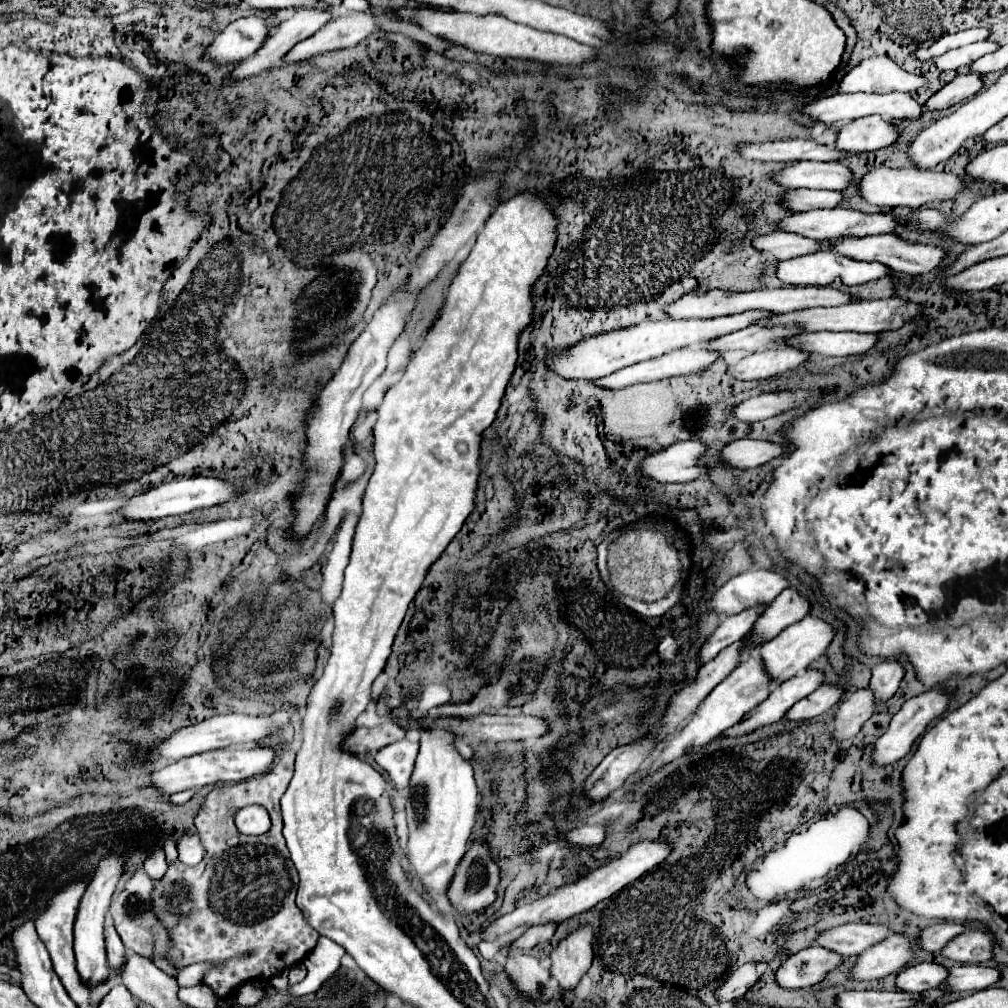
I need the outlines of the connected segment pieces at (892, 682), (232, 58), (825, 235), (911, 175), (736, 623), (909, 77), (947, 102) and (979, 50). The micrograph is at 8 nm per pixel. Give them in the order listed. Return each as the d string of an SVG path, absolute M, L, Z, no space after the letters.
M897 660L879 662L873 668L873 676L869 680L869 690L875 696L875 702L887 702L899 688L903 678L903 666Z
M239 18L215 36L215 40L205 48L203 56L215 64L235 64L255 54L267 36L269 30L263 18Z
M825 208L825 210L809 210L809 212L795 212L787 218L781 218L777 222L777 228L783 232L801 234L805 238L813 240L829 240L837 238L841 234L893 234L895 230L895 216L891 214L863 214L857 210L845 210L845 208Z
M875 168L867 172L859 180L859 194L863 200L875 206L909 206L919 208L931 200L949 200L959 194L963 188L961 180L953 174L935 172L935 170L921 170L921 168Z
M745 610L745 614L735 614L733 618L723 618L717 630L703 642L699 650L699 664L713 660L723 648L731 646L733 642L741 640L745 636L745 630L749 630L753 618L761 614L761 610Z
M873 56L851 68L841 84L839 92L913 92L927 80L923 76L901 70L887 56Z
M961 74L957 76L955 80L951 80L949 84L945 84L939 92L935 92L925 104L923 108L925 110L945 110L945 108L951 108L955 106L957 102L965 100L965 98L971 98L975 96L979 90L981 90L983 82L981 78L977 78L975 74Z
M983 40L983 42L975 42L975 44L969 44L969 46L963 46L963 48L949 50L943 56L935 58L933 62L935 62L935 66L939 70L957 70L957 68L963 68L963 66L969 66L971 62L975 62L983 54L995 52L997 48L999 48L999 44Z

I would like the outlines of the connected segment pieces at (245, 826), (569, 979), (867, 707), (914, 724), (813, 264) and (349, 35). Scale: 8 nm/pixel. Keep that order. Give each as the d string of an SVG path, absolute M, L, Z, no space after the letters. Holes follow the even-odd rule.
M253 804L237 812L235 826L241 834L263 834L271 828L271 818L263 806Z
M581 926L551 952L551 976L563 990L575 990L593 960L593 930Z
M865 688L865 690L853 692L839 706L835 720L833 720L831 736L837 742L853 738L873 712L875 712L875 704L873 704L873 696L869 694L869 690Z
M929 690L921 696L915 696L911 700L907 700L903 704L903 708L893 716L891 724L889 724L889 730L875 742L875 748L873 748L873 754L871 754L871 764L873 766L887 766L887 764L893 764L897 760L901 760L913 746L913 742L923 734L923 730L927 728L927 724L937 718L939 714L943 714L949 706L949 696L943 694L941 690Z
M811 252L805 256L795 256L795 258L777 262L775 274L781 282L791 284L791 286L831 286L835 282L855 286L855 284L861 284L859 280L869 282L869 280L885 278L887 274L891 274L891 270L879 262L861 262L861 260L845 258L845 256L833 254L833 252ZM843 280L857 280L857 282L843 282Z
M349 12L333 18L321 30L317 30L307 40L299 42L289 50L289 54L281 60L281 66L289 66L301 60L309 60L323 52L345 50L359 44L367 38L375 28L375 16L369 12Z

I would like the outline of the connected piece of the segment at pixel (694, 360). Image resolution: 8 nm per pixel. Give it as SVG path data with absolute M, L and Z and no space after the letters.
M679 348L679 350L671 350L669 354L661 354L657 358L635 362L631 366L625 366L623 370L617 370L609 376L591 382L599 388L617 390L637 382L655 382L661 378L693 374L697 370L705 370L705 366L709 366L709 362L715 362L717 358L719 354L709 354L709 350Z

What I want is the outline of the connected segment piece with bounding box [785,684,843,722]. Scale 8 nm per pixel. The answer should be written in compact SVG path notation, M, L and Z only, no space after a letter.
M819 686L815 692L811 692L809 696L801 698L797 704L793 704L785 718L791 720L791 722L797 722L797 720L809 720L809 718L815 718L823 712L827 712L833 704L839 702L841 698L841 690L835 688L835 686Z

